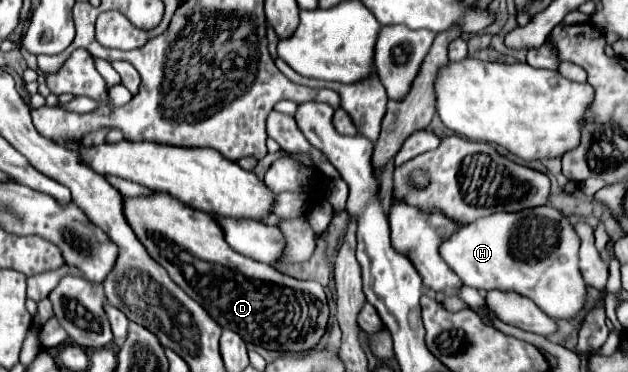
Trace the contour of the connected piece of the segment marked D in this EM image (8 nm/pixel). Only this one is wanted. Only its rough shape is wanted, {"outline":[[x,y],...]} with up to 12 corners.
{"outline":[[123,196],[149,256],[269,350],[325,334],[325,288],[233,252],[207,212]]}

